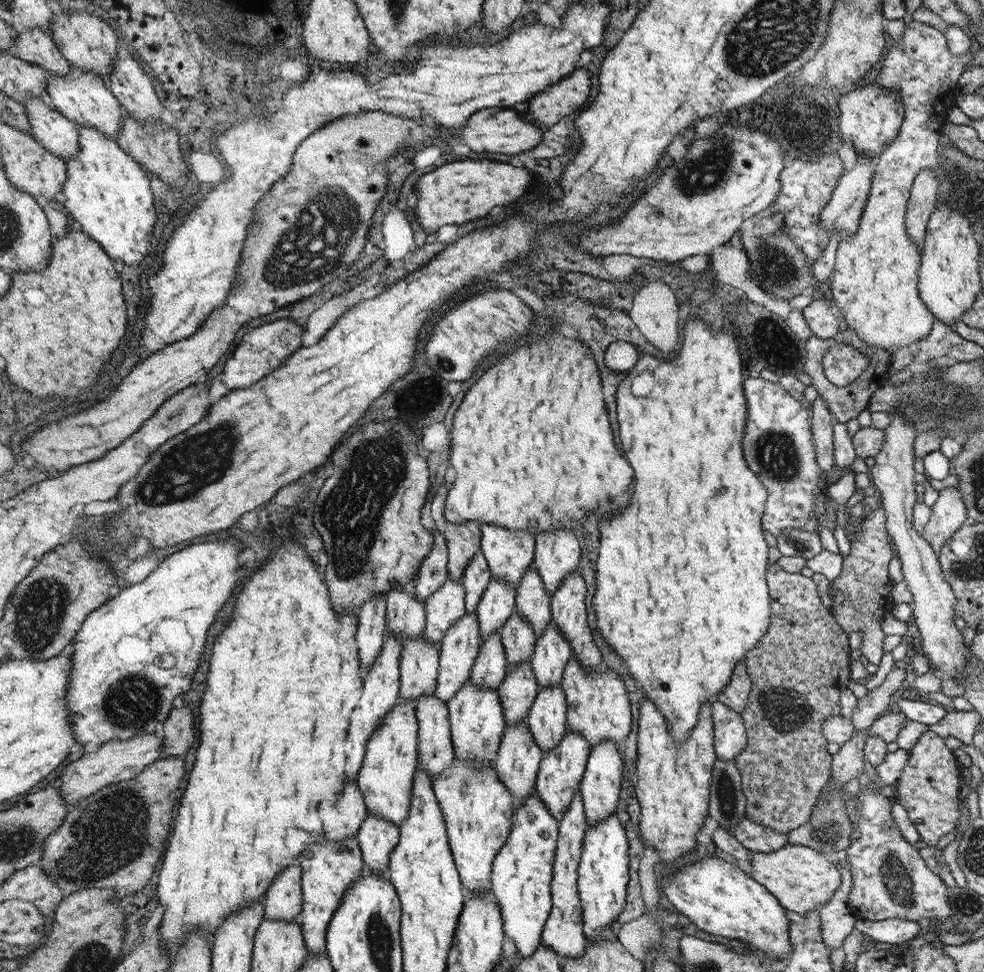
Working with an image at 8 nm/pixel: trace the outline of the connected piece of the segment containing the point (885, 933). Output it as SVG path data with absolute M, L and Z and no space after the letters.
M857 920L855 922L855 932L867 934L869 940L873 942L883 942L883 944L907 944L911 942L917 932L919 926L913 920Z

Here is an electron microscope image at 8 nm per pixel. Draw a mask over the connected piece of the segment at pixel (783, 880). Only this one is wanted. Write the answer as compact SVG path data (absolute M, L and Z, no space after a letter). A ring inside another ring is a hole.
M785 844L777 852L769 854L749 850L749 862L753 868L751 878L765 886L777 900L781 900L783 908L801 916L825 906L841 886L841 870L827 862L823 854L803 844Z

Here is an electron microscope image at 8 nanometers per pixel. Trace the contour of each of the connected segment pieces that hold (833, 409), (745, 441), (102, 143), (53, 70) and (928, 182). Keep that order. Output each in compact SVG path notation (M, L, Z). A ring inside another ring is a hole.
M847 328L843 332L837 332L833 338L829 340L821 340L817 336L811 336L805 340L805 350L807 350L807 356L805 356L805 366L801 368L801 372L809 374L811 378L811 386L815 388L815 392L825 400L825 406L827 410L833 414L835 422L839 424L847 424L851 418L857 418L863 410L867 410L867 404L871 402L871 396L877 388L885 386L887 384L887 368L889 368L889 360L891 360L891 354L885 350L885 348L875 348L875 346L867 346L865 342L861 342L857 338L857 334L853 332L853 328ZM837 344L851 344L853 348L857 348L859 352L867 354L869 356L869 364L867 368L861 372L861 376L851 384L851 386L845 386L845 388L837 388L833 386L831 382L825 380L825 372L823 372L823 356L829 352L829 348L837 346Z
M761 378L745 380L745 402L747 420L745 436L741 436L741 450L745 452L745 464L749 464L749 470L767 488L767 508L761 524L765 524L765 530L773 534L773 538L789 528L819 532L817 520L801 520L813 518L813 500L821 496L817 480L823 474L817 462L817 452L813 452L811 446L809 420L803 404L789 396L779 384Z
M77 128L77 130L79 130L77 142L81 148L79 148L79 154L67 162L67 180L61 190L65 196L63 212L69 214L75 222L79 222L81 232L93 238L97 244L101 244L101 248L109 254L109 258L121 260L125 266L135 266L149 252L151 230L157 218L153 208L155 198L151 198L151 192L149 192L149 178L145 176L145 170L141 168L141 164L133 160L125 150L121 150L117 140L109 140L93 128Z
M39 28L19 32L15 46L9 52L19 60L25 60L25 62L31 62L33 66L39 66L47 74L65 76L71 72L69 62L59 54L51 36Z
M933 168L921 170L915 176L913 186L911 186L911 196L909 196L907 212L905 212L905 234L911 240L911 244L917 248L919 256L923 250L927 222L935 210L937 188L939 188L939 180L937 180Z

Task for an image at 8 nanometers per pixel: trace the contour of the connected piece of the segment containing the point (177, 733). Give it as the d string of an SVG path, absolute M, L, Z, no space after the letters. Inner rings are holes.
M183 706L169 712L167 722L163 722L161 734L163 734L163 750L161 760L169 756L185 756L185 752L191 748L195 734L193 734L193 710Z

